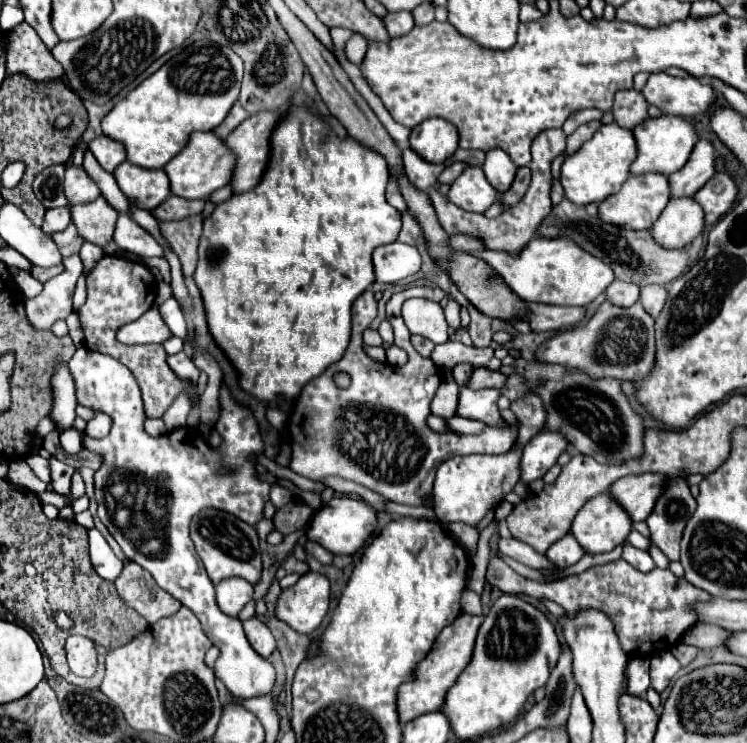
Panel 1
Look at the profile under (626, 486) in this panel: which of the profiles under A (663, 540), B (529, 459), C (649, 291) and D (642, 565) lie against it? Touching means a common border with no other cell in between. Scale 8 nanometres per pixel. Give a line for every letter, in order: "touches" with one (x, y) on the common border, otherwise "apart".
A: touches (658, 499)
B: apart
C: apart
D: apart

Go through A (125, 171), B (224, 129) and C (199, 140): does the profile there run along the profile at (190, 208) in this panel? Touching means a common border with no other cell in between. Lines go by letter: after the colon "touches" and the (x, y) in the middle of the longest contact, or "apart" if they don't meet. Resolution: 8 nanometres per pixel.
A: touches (160, 203)
B: apart
C: touches (187, 198)

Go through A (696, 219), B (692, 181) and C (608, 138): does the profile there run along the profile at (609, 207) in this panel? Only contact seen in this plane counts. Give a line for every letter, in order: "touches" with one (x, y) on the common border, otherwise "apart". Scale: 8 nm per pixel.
A: touches (660, 213)
B: touches (669, 186)
C: touches (615, 192)

